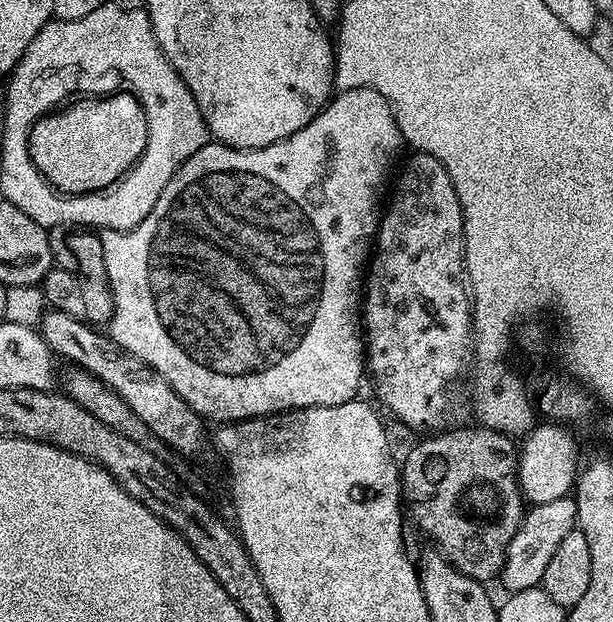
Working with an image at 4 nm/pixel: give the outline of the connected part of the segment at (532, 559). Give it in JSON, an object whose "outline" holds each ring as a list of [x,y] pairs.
{"outline":[[[574,497],[558,498],[557,500],[549,500],[549,504],[531,506],[524,513],[523,522],[517,528],[513,540],[509,540],[509,548],[505,552],[505,560],[501,571],[501,583],[503,582],[504,591],[514,592],[539,586],[545,576],[545,568],[549,568],[549,560],[553,560],[553,552],[557,552],[557,547],[560,546],[561,540],[565,540],[565,536],[569,536],[569,532],[576,529],[576,526],[577,504]]]}

